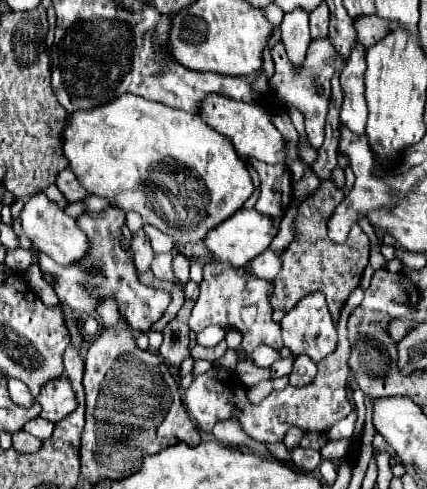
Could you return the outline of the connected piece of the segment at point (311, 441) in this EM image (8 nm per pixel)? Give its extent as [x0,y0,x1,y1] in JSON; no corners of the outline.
[301,433,327,449]

